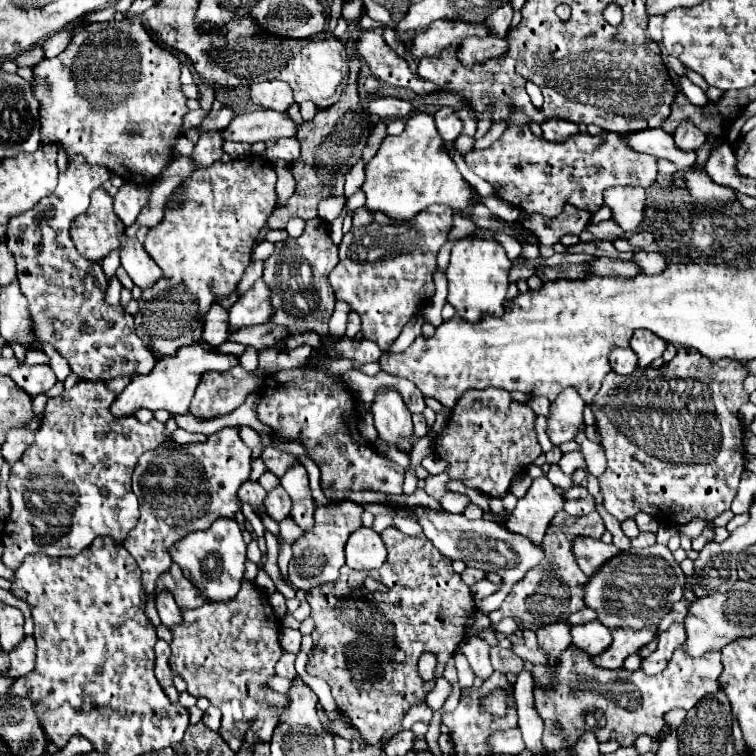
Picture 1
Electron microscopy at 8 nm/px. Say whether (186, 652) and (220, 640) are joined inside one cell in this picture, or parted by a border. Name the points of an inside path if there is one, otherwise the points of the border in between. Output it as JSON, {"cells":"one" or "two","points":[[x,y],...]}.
{"cells":"one","points":[[204,648]]}

